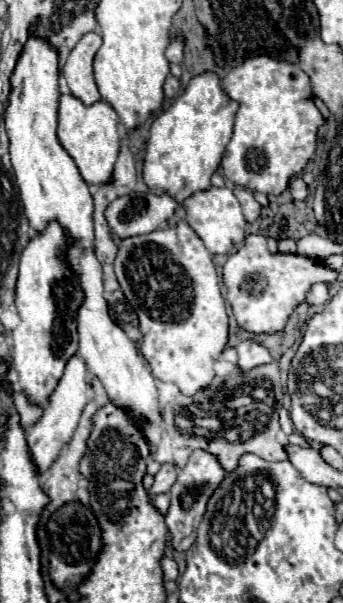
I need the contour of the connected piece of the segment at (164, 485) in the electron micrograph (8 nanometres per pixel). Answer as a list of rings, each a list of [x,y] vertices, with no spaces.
[[[162,464],[158,474],[154,476],[154,484],[152,484],[152,490],[148,490],[148,494],[156,496],[156,494],[170,492],[174,482],[176,482],[176,466],[174,464]]]

